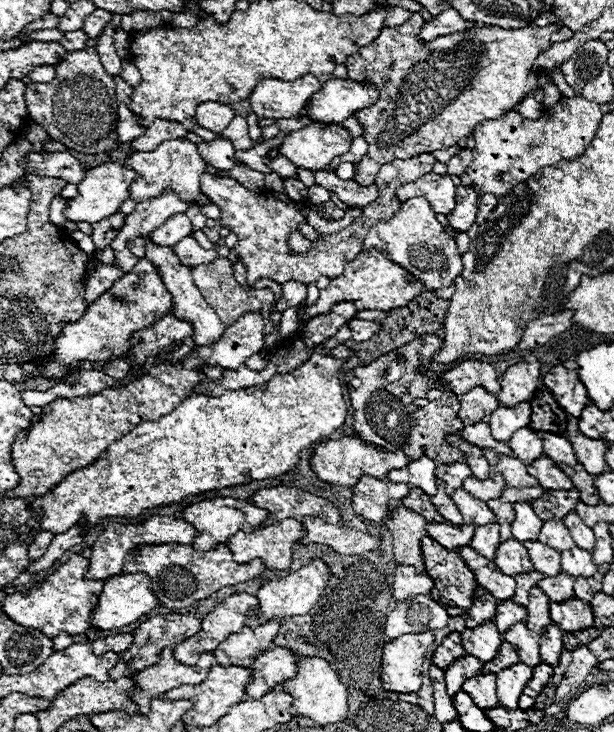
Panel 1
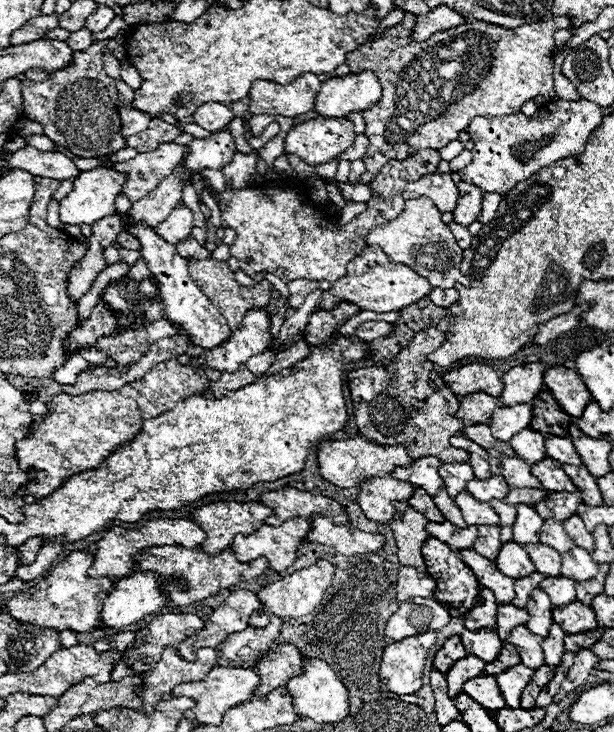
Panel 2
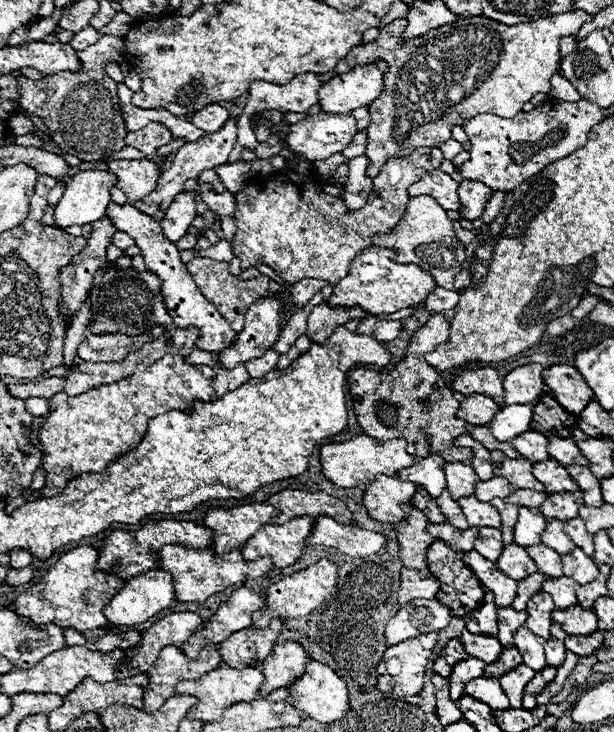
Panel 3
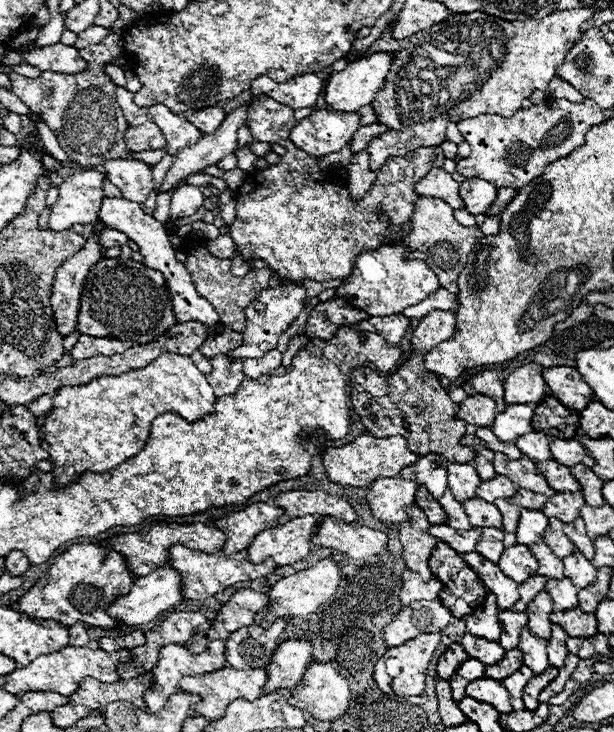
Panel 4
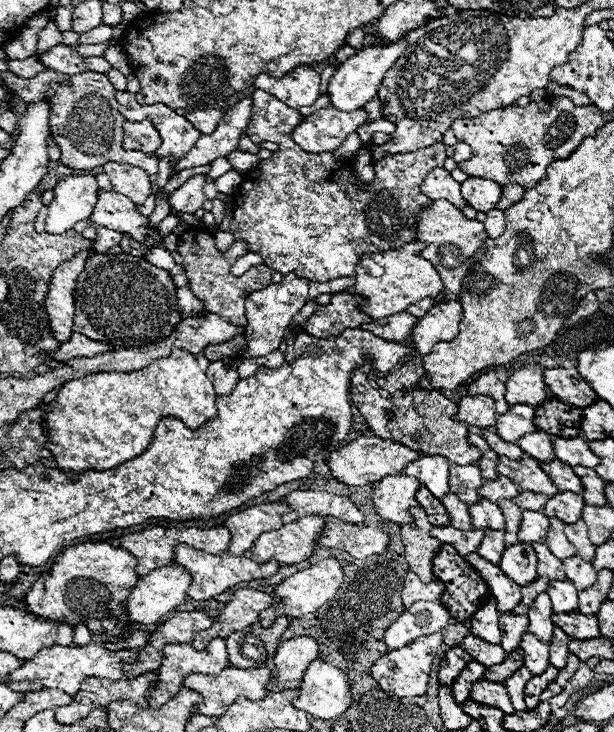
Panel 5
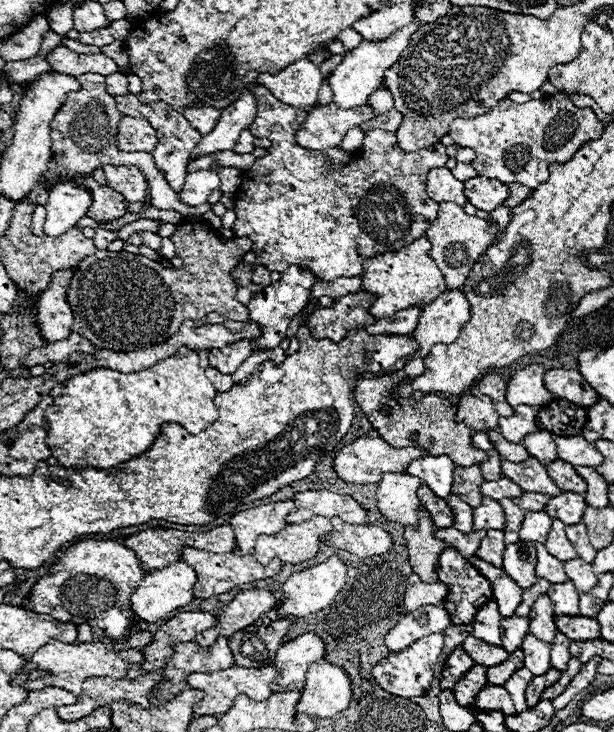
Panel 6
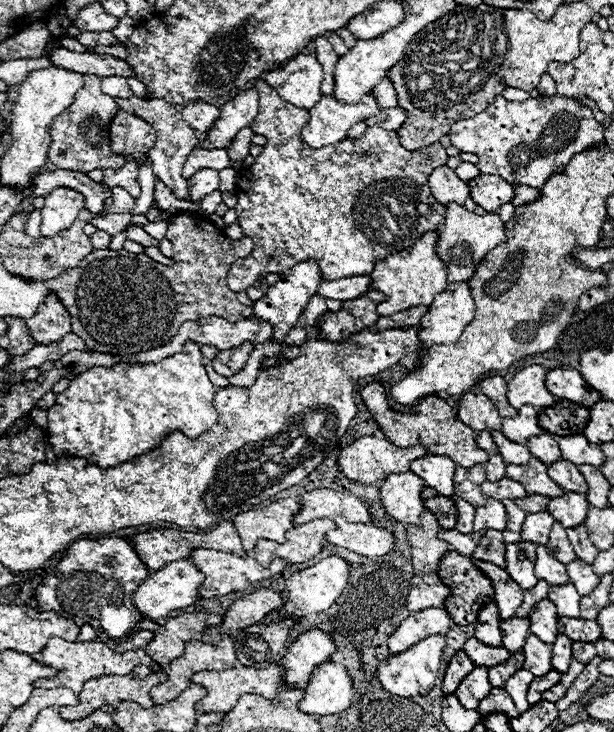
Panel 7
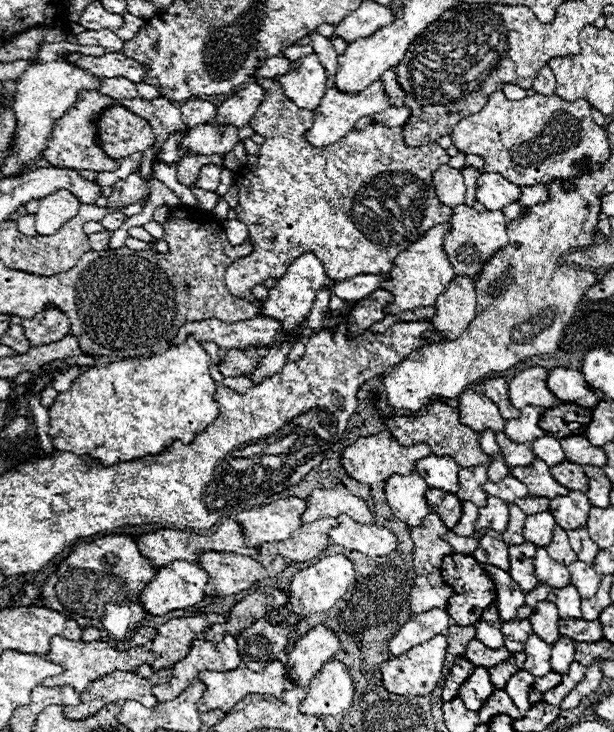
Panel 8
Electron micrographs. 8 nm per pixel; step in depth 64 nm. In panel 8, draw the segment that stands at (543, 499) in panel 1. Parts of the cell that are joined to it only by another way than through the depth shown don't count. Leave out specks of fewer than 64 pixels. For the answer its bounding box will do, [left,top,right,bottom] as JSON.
[550,490,590,530]

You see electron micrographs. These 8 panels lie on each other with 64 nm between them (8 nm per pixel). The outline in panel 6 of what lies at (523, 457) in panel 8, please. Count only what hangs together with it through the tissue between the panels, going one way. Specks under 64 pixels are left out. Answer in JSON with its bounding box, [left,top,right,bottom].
[486,430,528,462]

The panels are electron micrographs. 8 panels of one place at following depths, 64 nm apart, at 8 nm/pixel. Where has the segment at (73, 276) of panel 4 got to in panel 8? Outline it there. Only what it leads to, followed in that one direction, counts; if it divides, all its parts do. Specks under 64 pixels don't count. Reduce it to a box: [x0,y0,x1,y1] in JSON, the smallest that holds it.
[22,306,70,344]

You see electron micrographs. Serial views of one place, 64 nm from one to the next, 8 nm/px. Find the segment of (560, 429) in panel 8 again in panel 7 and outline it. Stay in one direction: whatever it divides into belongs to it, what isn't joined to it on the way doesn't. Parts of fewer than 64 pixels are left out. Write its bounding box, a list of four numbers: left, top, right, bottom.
[538,400,590,436]

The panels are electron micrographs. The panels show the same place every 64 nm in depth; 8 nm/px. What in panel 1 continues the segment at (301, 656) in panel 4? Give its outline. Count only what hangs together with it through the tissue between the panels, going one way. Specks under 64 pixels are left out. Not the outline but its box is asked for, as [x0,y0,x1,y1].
[244,646,298,700]

